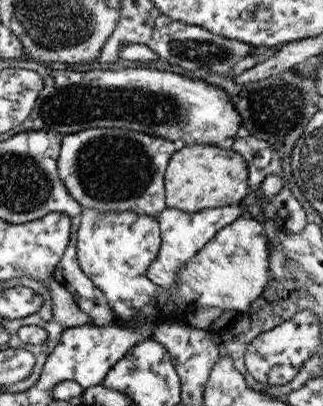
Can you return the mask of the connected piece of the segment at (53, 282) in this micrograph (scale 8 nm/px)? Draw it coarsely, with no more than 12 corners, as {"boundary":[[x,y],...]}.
{"boundary":[[59,279],[43,280],[54,320],[66,328],[90,324]]}

